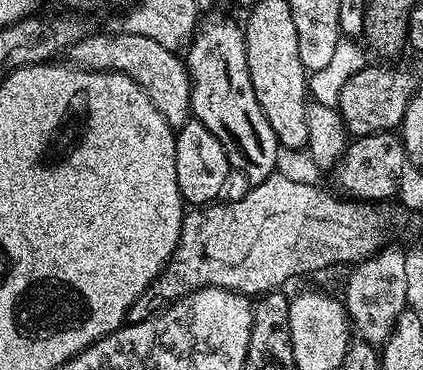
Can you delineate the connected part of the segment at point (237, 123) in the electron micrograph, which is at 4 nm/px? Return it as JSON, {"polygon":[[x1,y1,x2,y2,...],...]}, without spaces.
{"polygon":[[209,18,206,22,204,19,189,39,189,45,183,54,183,63,193,87,189,101,192,117,202,122,211,132,211,136,215,136,215,140,223,144,223,152,227,152,230,167,236,173,238,170,246,178,246,183,256,184,267,180,278,169,279,147,275,132,271,132,271,124,267,124,267,116,263,116,263,108,259,108,259,100,255,100,255,88,251,88,244,29,238,23,236,26,225,18]]}

